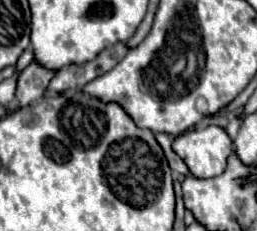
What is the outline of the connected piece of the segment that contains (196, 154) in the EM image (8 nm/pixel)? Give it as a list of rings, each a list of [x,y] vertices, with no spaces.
[[[207,126],[177,136],[173,140],[173,150],[195,178],[215,178],[227,166],[233,140],[221,126]]]

